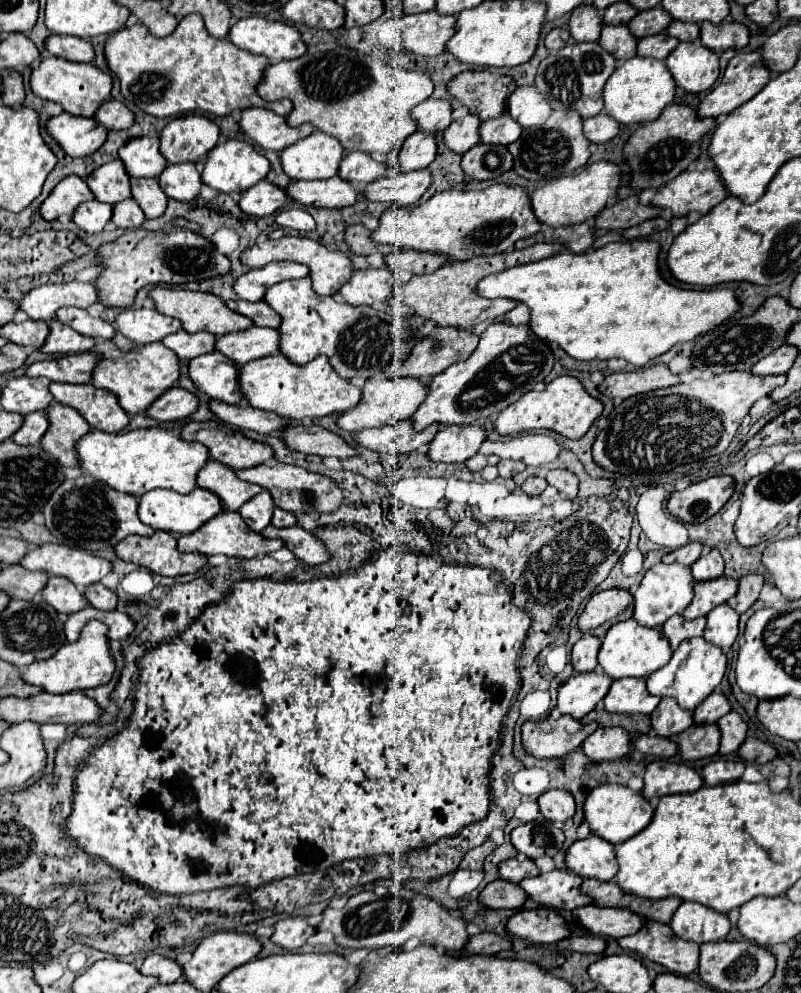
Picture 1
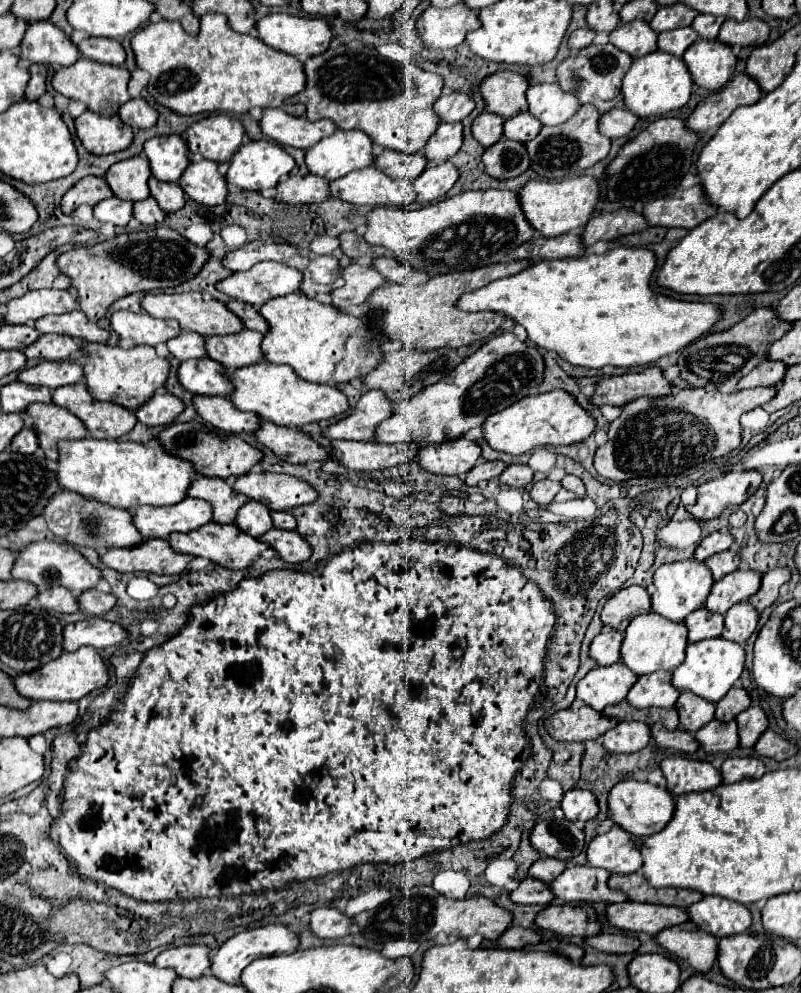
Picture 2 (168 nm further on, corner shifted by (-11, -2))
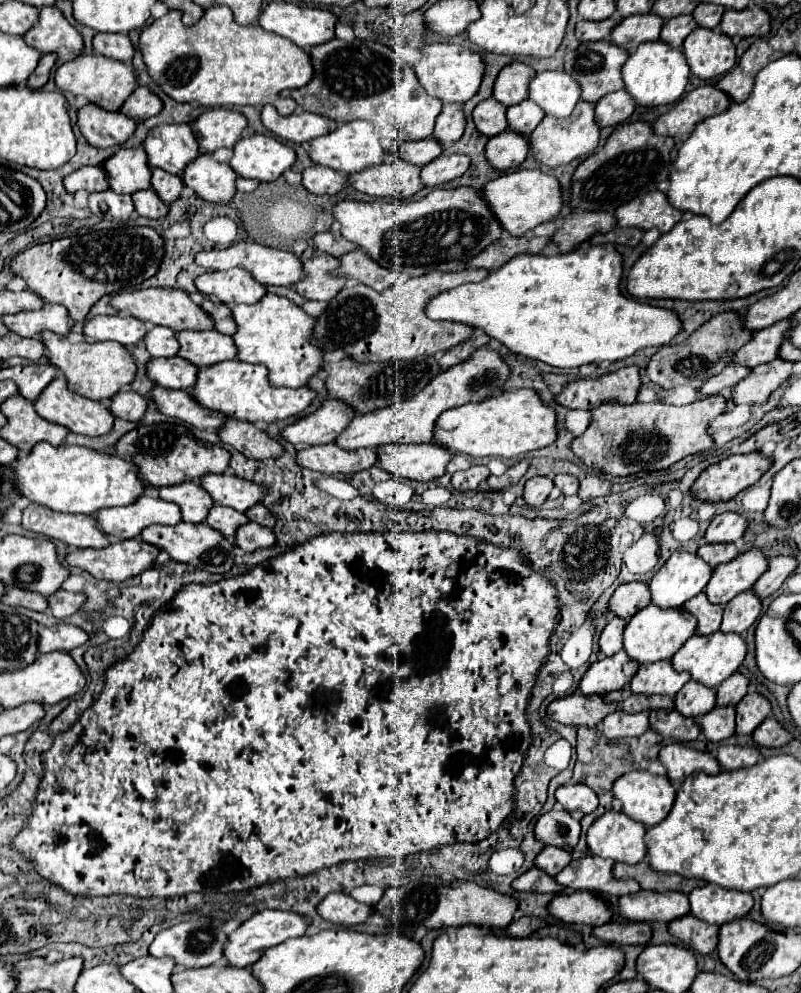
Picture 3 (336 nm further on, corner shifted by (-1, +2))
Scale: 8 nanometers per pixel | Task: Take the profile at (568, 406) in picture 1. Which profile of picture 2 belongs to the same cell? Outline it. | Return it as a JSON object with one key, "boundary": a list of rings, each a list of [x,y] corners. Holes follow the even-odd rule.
{"boundary":[[[552,390],[546,394],[526,396],[502,412],[496,412],[484,422],[484,438],[494,450],[508,454],[522,454],[538,446],[562,446],[584,442],[596,428],[596,418],[584,410],[566,390]]]}

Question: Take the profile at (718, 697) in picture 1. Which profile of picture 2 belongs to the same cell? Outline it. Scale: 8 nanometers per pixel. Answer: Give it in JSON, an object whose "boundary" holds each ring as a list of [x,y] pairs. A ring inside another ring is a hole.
{"boundary":[[[734,686],[728,690],[728,696],[724,696],[724,700],[716,704],[716,720],[724,720],[724,722],[734,720],[748,706],[750,706],[748,692],[740,686]]]}

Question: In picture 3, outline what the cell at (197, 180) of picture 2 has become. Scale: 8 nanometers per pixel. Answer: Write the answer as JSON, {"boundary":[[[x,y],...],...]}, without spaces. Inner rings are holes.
{"boundary":[[[202,154],[194,162],[190,162],[182,180],[202,200],[214,204],[228,204],[236,194],[238,174],[230,170],[228,164],[216,162],[212,154]]]}

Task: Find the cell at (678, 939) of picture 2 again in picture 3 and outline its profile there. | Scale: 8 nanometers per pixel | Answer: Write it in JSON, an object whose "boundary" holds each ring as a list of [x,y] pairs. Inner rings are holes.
{"boundary":[[[686,914],[674,922],[670,922],[670,932],[676,936],[684,946],[700,952],[710,954],[718,944],[718,924],[706,924],[692,914]]]}

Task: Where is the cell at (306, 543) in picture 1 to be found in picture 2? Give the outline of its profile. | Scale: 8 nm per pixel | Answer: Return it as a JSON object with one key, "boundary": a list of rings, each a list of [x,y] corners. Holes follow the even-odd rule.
{"boundary":[[[272,528],[262,534],[260,540],[268,542],[274,550],[278,550],[282,560],[288,564],[300,564],[312,556],[312,546],[296,530]]]}

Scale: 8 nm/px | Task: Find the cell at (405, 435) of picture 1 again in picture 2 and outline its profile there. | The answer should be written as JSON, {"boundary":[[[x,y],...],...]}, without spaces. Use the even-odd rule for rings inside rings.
{"boundary":[[[334,440],[340,462],[350,470],[382,470],[388,466],[408,464],[418,456],[418,444],[376,444],[356,440]]]}

